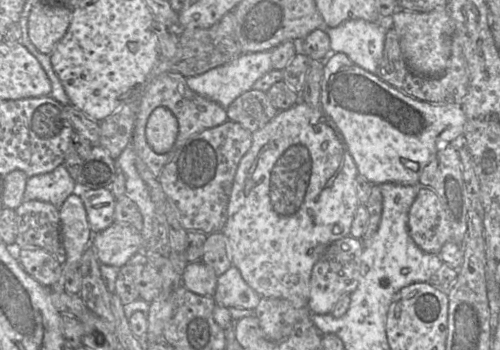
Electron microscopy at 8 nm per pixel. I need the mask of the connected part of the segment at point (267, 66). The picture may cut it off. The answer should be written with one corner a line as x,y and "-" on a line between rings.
271,52
242,53
234,61
213,68
201,75
186,78
191,90
227,109
240,95
273,70

